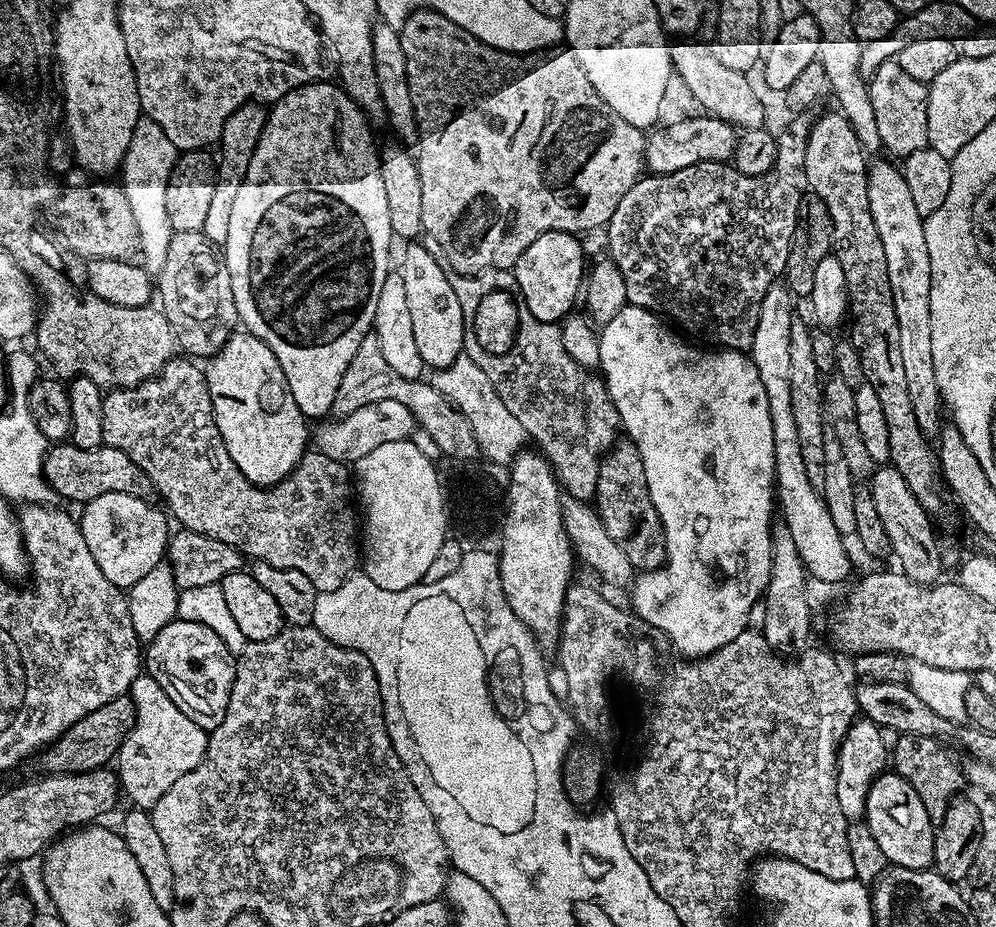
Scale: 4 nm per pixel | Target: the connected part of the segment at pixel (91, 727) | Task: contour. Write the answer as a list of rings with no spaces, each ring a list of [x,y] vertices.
[[[131,695],[115,696],[110,702],[98,706],[90,714],[78,718],[70,730],[66,730],[53,744],[39,753],[38,761],[48,774],[58,772],[89,772],[111,765],[115,761],[122,742],[130,734],[136,721],[136,707]]]

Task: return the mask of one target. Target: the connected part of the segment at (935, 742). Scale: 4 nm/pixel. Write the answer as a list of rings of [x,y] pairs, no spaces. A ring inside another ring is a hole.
[[[901,732],[895,740],[896,745],[893,743],[890,748],[891,767],[899,776],[906,778],[910,786],[914,786],[918,798],[922,798],[922,806],[926,806],[926,814],[930,814],[934,822],[939,822],[953,800],[961,795],[960,787],[965,787],[961,765],[956,765],[955,758],[940,745],[943,743],[937,737]]]

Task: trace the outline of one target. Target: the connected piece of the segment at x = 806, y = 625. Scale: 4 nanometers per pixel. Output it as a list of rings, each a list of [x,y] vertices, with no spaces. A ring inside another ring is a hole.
[[[782,522],[773,523],[771,574],[762,597],[765,602],[765,617],[760,631],[767,644],[777,652],[800,652],[809,643],[807,640],[812,628],[811,608],[813,609],[809,583],[807,570],[798,554],[798,546],[794,546],[794,538],[790,538],[790,530]]]

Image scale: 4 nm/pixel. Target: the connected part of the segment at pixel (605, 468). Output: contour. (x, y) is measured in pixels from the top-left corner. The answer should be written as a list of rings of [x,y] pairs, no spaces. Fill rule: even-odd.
[[[627,438],[613,444],[600,464],[594,497],[594,506],[600,513],[600,521],[606,526],[606,534],[610,534],[610,538],[622,546],[622,551],[626,553],[626,558],[630,558],[637,573],[663,568],[668,559],[666,520],[661,509],[659,512],[652,501],[652,492],[648,489],[648,472],[640,456],[643,456],[641,449]]]

